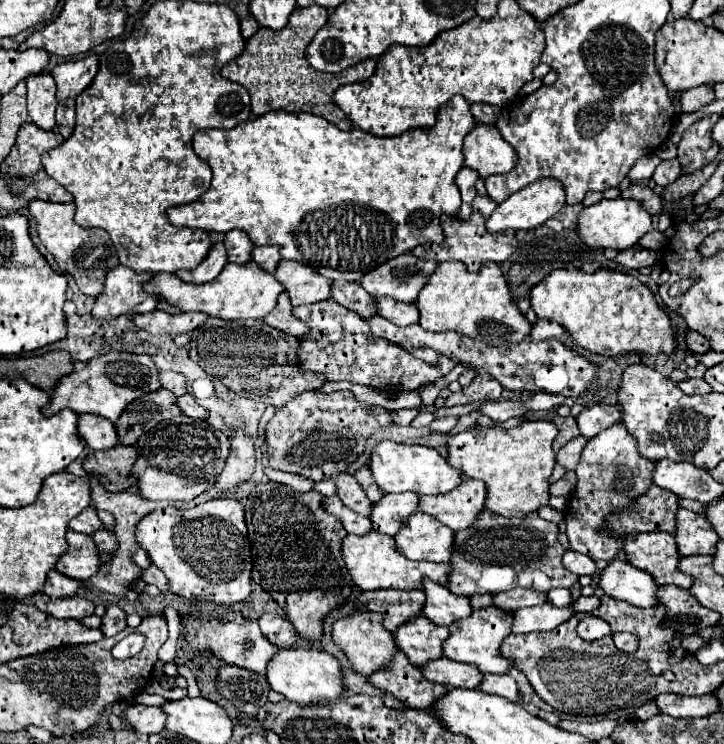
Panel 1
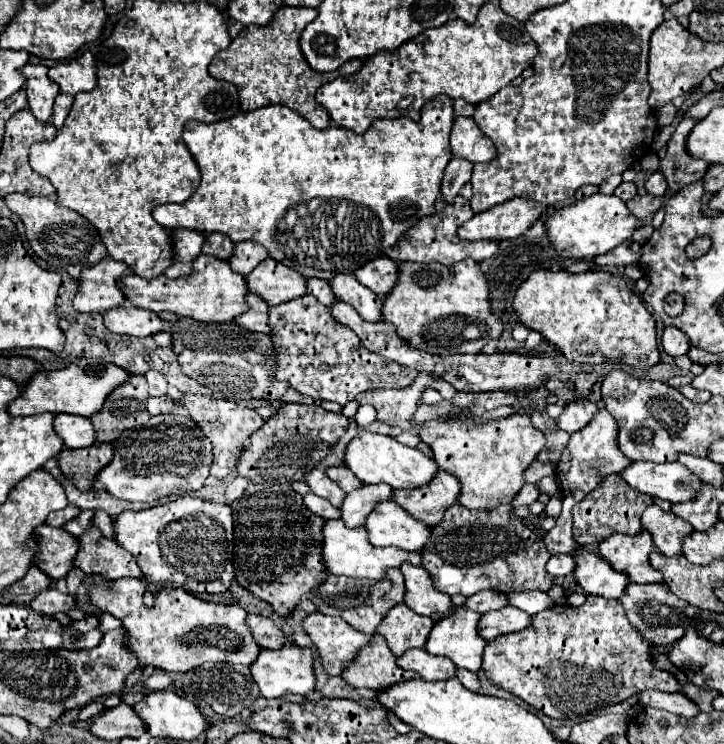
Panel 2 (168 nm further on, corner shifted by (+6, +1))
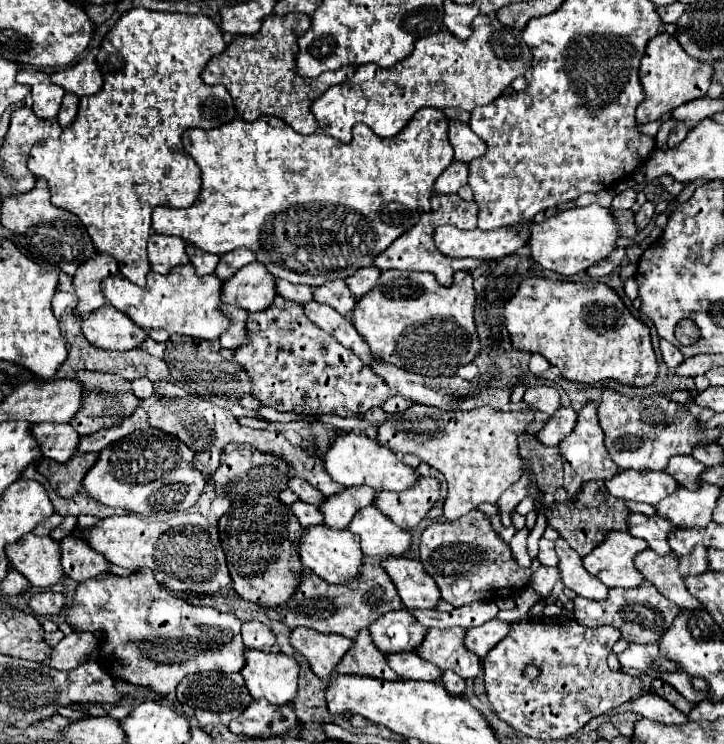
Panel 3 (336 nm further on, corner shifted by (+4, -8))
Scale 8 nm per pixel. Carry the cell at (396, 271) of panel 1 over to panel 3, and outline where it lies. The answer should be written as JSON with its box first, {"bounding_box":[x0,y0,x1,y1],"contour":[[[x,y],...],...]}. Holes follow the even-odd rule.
{"bounding_box":[346,265,380,297],"contour":[[[374,265],[372,267],[362,267],[360,271],[356,271],[356,275],[346,279],[346,285],[348,285],[348,289],[352,291],[354,297],[362,297],[376,285],[378,277],[380,277],[378,267],[374,267]]]}

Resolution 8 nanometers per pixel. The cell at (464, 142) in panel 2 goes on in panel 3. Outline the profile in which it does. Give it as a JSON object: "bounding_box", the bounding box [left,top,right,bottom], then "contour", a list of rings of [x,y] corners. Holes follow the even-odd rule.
{"bounding_box":[448,121,486,163],"contour":[[[450,121],[448,123],[448,137],[450,137],[450,145],[454,149],[456,161],[470,163],[472,159],[484,155],[484,151],[486,151],[484,141],[466,123]]]}

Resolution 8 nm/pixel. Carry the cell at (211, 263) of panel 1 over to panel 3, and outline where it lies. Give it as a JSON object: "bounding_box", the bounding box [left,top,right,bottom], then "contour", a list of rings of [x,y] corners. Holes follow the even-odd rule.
{"bounding_box":[148,233,188,273],"contour":[[[152,233],[148,237],[148,261],[150,269],[156,273],[168,273],[172,267],[188,263],[184,239]]]}

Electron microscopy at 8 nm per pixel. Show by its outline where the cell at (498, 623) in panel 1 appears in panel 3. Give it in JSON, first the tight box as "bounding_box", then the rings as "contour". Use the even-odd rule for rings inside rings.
{"bounding_box":[416,627,480,679],"contour":[[[452,627],[444,631],[428,629],[428,635],[424,637],[424,643],[416,649],[416,653],[442,671],[452,669],[462,679],[474,679],[480,671],[480,659],[464,647],[462,639],[462,627]]]}

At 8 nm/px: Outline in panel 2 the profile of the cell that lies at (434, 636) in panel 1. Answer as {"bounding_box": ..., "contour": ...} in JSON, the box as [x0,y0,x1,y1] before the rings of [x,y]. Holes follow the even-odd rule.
{"bounding_box":[378,604,432,658],"contour":[[[398,604],[384,616],[378,634],[386,638],[394,656],[400,658],[410,648],[424,648],[432,626],[432,618],[416,614],[406,604]]]}

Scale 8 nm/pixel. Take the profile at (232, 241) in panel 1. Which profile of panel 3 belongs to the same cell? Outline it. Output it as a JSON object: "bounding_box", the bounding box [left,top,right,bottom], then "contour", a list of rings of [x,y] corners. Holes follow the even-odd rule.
{"bounding_box":[186,245,220,275],"contour":[[[186,245],[186,253],[190,257],[190,263],[196,267],[198,275],[214,273],[214,269],[218,265],[218,259],[220,259],[220,257],[212,255],[212,253],[206,253],[206,251],[200,251],[198,247],[192,247],[192,245]]]}

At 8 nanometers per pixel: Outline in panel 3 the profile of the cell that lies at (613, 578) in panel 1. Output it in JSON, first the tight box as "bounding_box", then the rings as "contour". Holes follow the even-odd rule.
{"bounding_box":[556,541,608,599],"contour":[[[556,541],[556,555],[560,581],[564,583],[564,587],[572,589],[576,595],[582,595],[586,599],[606,599],[608,587],[600,583],[594,575],[588,575],[582,565],[582,557],[566,541]]]}

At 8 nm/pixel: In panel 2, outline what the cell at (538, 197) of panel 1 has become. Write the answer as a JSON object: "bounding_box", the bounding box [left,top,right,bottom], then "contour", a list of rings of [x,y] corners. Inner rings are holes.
{"bounding_box":[458,198,544,240],"contour":[[[512,198],[486,214],[474,214],[458,228],[458,236],[464,240],[512,240],[524,234],[544,212],[538,202],[526,202],[524,198]]]}

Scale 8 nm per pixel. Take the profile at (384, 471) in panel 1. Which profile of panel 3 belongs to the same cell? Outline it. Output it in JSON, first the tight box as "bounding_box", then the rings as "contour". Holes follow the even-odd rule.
{"bounding_box":[322,433,416,491],"contour":[[[340,433],[334,437],[330,447],[326,449],[322,457],[322,467],[326,473],[340,485],[352,487],[352,485],[368,485],[376,491],[388,489],[388,491],[404,491],[408,489],[416,479],[416,469],[404,465],[390,449],[380,447],[374,439],[366,437],[364,433]]]}

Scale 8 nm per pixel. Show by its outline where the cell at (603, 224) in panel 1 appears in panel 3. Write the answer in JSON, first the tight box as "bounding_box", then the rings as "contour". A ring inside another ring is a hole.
{"bounding_box":[512,205,618,277],"contour":[[[588,205],[588,207],[574,207],[568,211],[562,211],[544,223],[518,223],[512,227],[528,227],[530,237],[528,237],[528,247],[530,247],[530,257],[542,265],[544,269],[556,271],[564,277],[576,275],[580,271],[586,271],[590,265],[606,259],[614,249],[616,249],[616,239],[618,239],[618,225],[610,209],[604,209],[600,205]]]}

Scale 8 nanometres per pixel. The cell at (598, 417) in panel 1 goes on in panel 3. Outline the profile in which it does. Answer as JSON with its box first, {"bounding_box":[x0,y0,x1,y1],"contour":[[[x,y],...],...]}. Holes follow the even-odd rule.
{"bounding_box":[536,407,576,445],"contour":[[[560,407],[554,415],[550,415],[548,423],[536,433],[540,443],[544,445],[560,445],[566,435],[570,435],[576,425],[576,411],[572,407]]]}

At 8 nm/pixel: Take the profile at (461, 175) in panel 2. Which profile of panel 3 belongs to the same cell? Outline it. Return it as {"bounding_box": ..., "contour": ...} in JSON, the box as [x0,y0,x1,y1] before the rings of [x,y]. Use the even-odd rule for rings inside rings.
{"bounding_box":[434,161,468,195],"contour":[[[452,161],[444,169],[440,179],[436,179],[434,191],[442,193],[442,195],[450,195],[450,193],[456,193],[466,183],[468,183],[468,165],[460,163],[460,161]]]}

